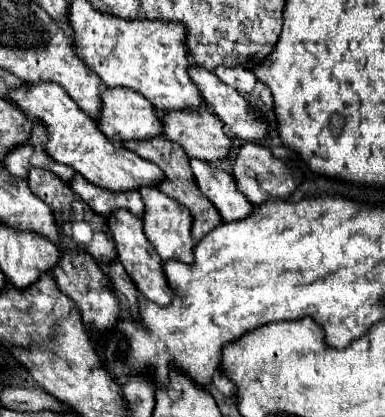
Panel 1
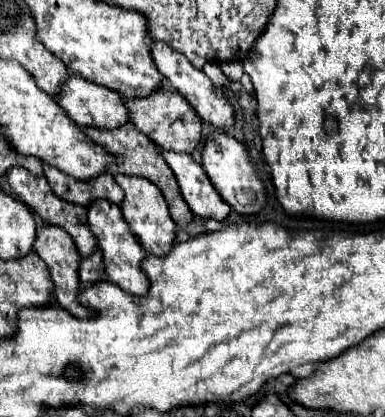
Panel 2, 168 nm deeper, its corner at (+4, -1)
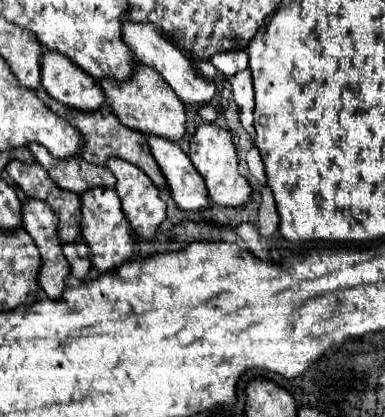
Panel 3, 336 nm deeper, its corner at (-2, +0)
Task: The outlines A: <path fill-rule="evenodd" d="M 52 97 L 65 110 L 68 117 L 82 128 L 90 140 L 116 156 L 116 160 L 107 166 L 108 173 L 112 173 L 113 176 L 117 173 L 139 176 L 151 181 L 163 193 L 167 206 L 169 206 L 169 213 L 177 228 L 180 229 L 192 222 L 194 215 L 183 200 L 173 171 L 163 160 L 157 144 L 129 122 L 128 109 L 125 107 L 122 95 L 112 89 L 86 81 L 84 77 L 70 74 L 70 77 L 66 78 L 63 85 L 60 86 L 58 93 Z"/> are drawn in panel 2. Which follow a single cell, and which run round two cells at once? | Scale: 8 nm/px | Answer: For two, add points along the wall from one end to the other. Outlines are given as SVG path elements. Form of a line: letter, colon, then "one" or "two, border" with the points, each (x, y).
A: two, border (128, 122), (115, 128), (81, 127)

